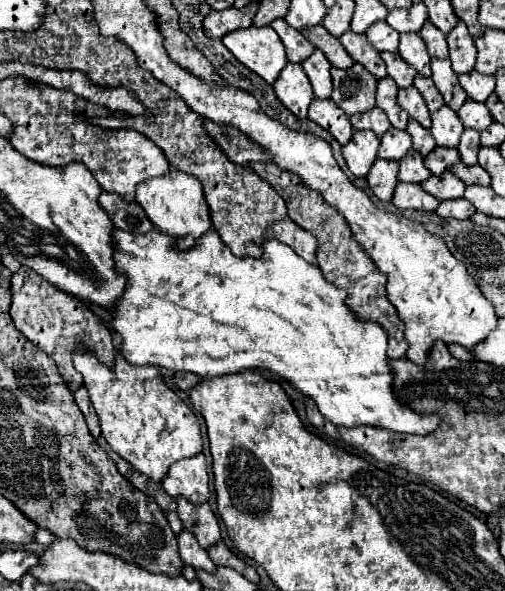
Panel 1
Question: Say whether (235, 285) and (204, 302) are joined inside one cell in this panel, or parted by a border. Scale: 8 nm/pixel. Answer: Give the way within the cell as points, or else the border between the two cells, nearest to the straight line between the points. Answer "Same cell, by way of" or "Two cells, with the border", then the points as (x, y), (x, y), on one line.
Same cell, by way of (219, 294)

